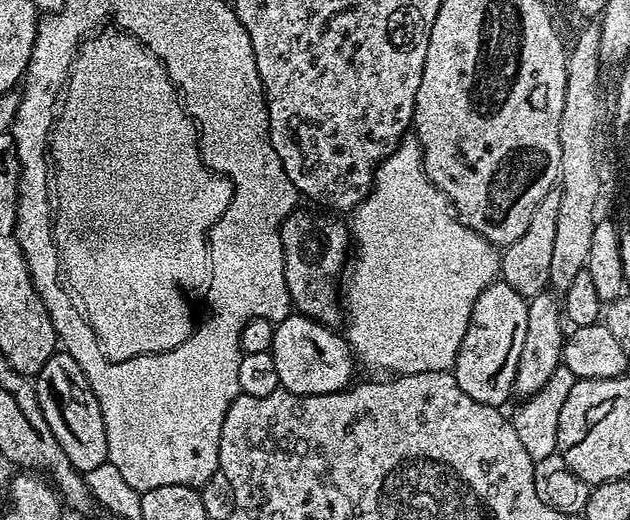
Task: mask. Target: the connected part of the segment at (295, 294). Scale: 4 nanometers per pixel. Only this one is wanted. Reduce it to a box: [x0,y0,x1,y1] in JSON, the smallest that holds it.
[281,209,352,324]

